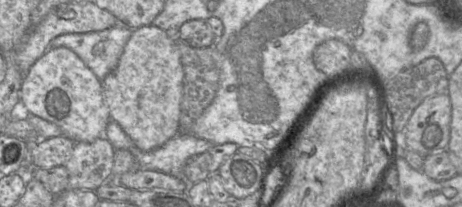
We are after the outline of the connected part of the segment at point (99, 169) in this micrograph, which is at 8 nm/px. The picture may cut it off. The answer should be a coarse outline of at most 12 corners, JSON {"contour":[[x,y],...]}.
{"contour":[[106,138],[76,142],[67,190],[98,189],[112,173]]}

